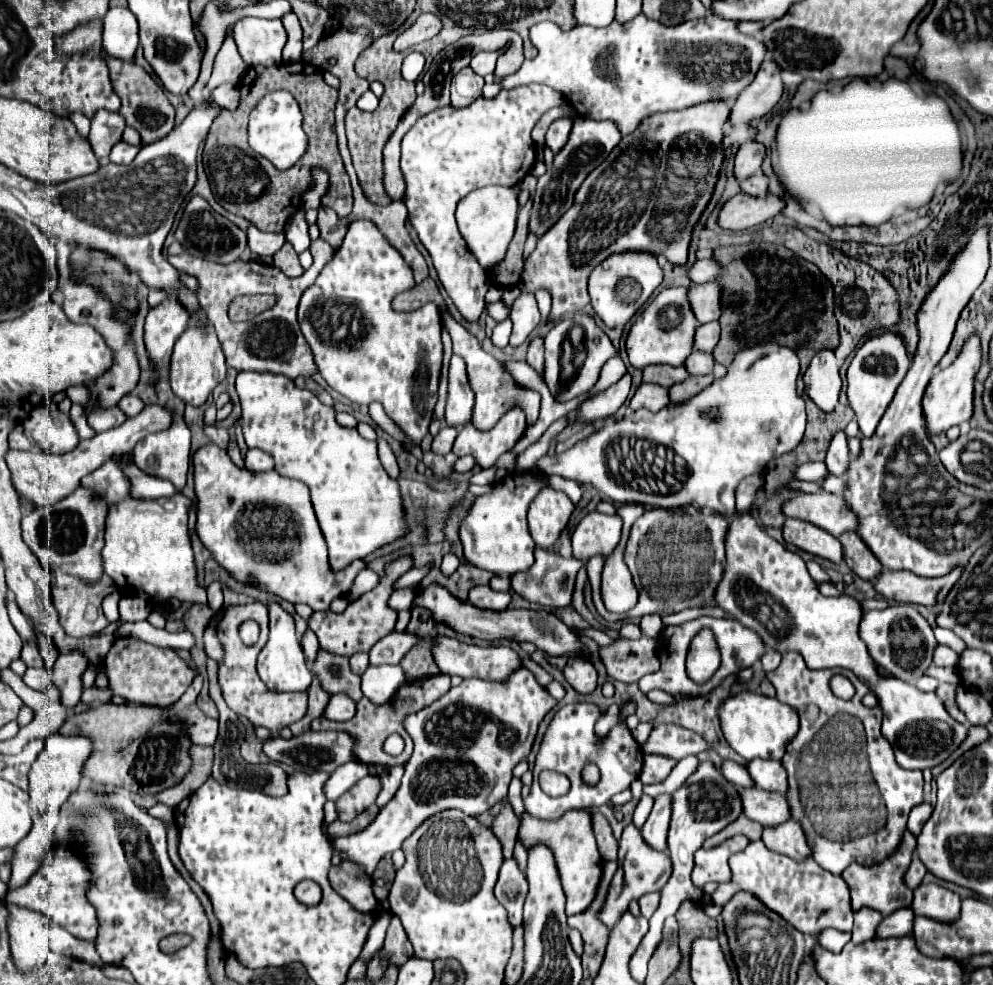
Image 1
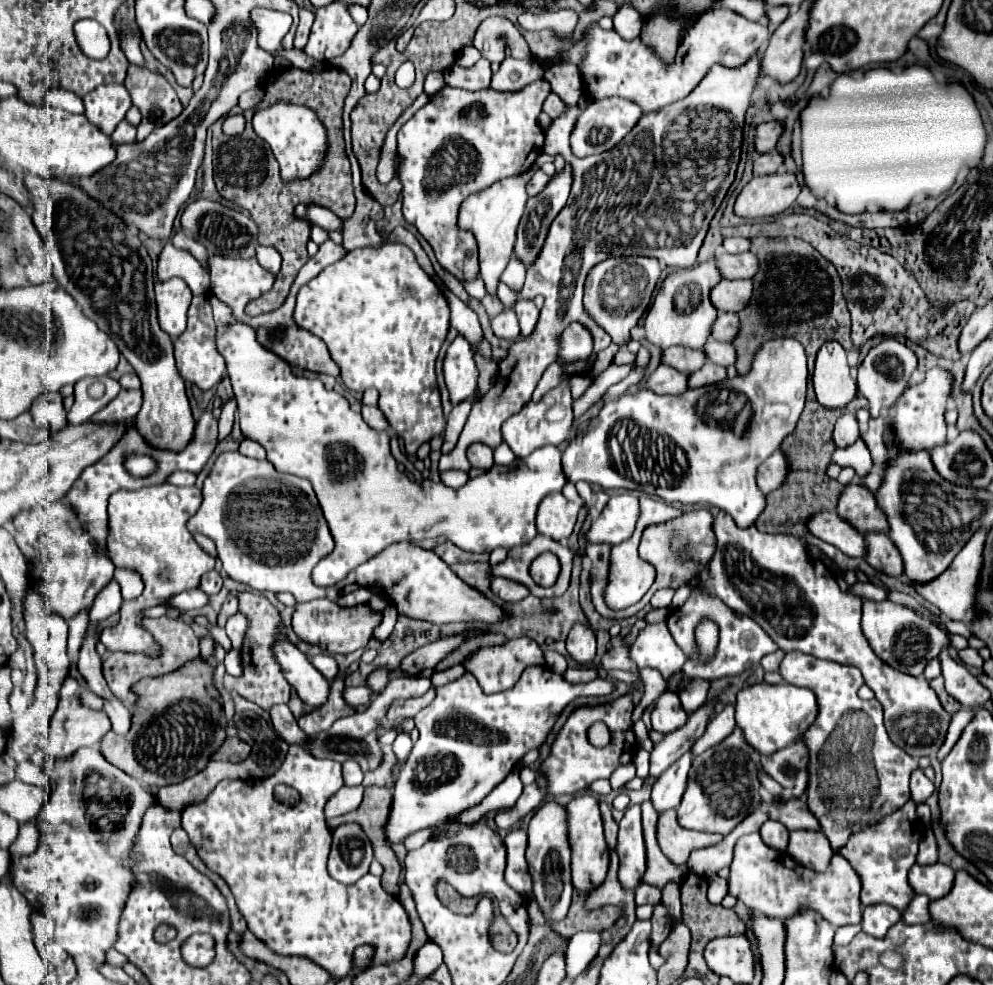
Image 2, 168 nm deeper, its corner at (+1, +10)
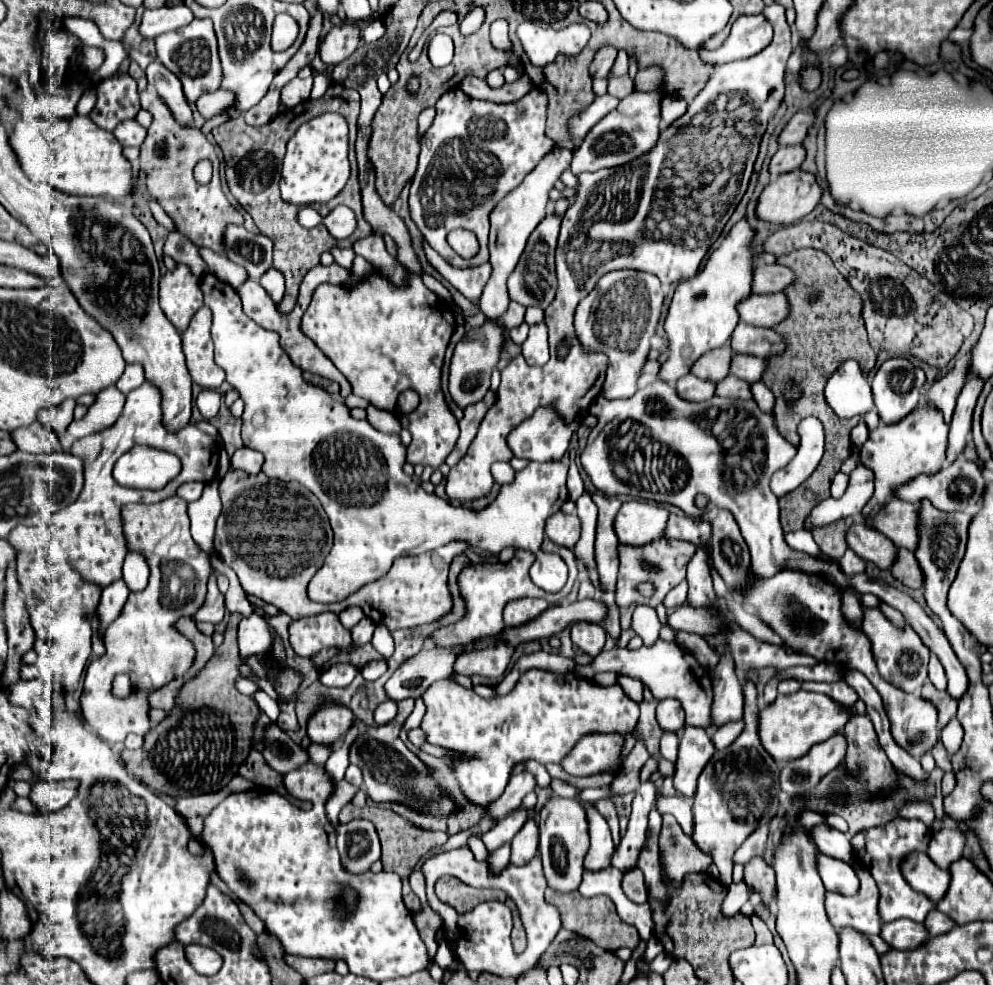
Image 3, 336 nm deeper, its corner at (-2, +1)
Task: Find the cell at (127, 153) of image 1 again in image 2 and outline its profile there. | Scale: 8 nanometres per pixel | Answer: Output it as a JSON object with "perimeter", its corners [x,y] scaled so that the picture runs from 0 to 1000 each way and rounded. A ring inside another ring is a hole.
{"perimeter":[[[128,122],[120,124],[120,128],[116,130],[112,142],[116,146],[128,146],[128,144],[136,144],[136,128],[132,128]]]}

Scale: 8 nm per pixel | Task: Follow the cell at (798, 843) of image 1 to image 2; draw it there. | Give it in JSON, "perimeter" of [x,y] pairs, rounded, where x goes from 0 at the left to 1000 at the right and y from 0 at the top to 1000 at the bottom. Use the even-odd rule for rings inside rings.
{"perimeter":[[[819,843],[795,845],[793,865],[807,879],[813,879],[823,885],[831,885],[835,881],[837,869],[839,869],[839,863],[837,863],[831,847],[819,845]]]}

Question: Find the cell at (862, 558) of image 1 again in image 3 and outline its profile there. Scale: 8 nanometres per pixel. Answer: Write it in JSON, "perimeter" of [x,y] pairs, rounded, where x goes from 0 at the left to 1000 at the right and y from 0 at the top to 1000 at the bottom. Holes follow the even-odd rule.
{"perimeter":[[[904,557],[902,572],[898,574],[896,580],[912,596],[916,596],[916,598],[928,598],[928,578],[924,576],[924,570],[920,568],[918,559]]]}

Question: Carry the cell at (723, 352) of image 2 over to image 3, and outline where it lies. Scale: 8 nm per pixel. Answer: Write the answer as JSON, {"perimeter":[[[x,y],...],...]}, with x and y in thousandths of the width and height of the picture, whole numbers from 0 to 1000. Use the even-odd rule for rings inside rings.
{"perimeter":[[[739,360],[735,377],[753,389],[761,389],[767,385],[771,377],[771,366],[759,360]]]}

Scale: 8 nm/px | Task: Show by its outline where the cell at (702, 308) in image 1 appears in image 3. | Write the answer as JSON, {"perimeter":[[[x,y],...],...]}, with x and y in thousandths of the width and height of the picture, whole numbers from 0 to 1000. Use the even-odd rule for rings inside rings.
{"perimeter":[[[790,297],[775,299],[755,299],[743,310],[745,324],[759,332],[781,332],[796,318],[796,308],[792,308]]]}

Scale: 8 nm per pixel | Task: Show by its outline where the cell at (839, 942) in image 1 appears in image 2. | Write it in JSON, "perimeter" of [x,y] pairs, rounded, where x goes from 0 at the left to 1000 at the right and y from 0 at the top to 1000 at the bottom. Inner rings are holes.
{"perimeter":[[[855,939],[849,940],[849,942],[843,942],[841,944],[841,958],[847,960],[847,958],[855,958],[859,954],[859,950],[868,944],[867,939]]]}

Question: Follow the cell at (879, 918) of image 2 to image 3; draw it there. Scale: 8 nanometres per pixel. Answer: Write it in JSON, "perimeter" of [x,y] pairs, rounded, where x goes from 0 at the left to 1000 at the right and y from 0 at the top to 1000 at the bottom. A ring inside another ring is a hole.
{"perimeter":[[[904,933],[900,937],[890,937],[886,951],[900,963],[924,963],[937,951],[931,937],[920,937],[916,933]]]}

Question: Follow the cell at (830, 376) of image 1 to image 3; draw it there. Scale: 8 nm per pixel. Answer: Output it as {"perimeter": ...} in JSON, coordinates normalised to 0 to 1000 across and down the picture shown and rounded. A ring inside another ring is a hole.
{"perimeter":[[[850,366],[832,389],[832,407],[848,425],[872,421],[880,413],[876,387],[862,366]]]}

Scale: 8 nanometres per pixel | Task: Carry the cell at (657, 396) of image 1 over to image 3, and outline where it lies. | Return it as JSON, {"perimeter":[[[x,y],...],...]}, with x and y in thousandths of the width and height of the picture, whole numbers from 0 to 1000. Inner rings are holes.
{"perimeter":[[[693,379],[689,381],[683,389],[681,389],[681,397],[687,405],[691,407],[711,407],[711,405],[717,405],[719,403],[719,397],[721,397],[721,389],[719,387],[709,387],[709,385],[703,385],[701,381]]]}

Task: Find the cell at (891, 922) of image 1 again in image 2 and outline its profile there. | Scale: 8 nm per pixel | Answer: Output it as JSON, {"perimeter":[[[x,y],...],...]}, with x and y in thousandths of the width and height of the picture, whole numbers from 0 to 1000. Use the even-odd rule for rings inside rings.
{"perimeter":[[[923,908],[913,918],[913,924],[909,924],[909,936],[913,936],[913,938],[934,938],[936,936],[934,918],[936,918],[936,912]]]}

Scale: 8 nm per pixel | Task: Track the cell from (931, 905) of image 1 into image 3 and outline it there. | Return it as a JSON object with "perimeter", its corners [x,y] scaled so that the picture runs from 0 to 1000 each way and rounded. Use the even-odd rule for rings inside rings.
{"perimeter":[[[926,864],[912,868],[908,874],[908,888],[918,903],[935,909],[943,917],[951,911],[957,898],[957,886],[953,882],[947,882],[933,866]]]}

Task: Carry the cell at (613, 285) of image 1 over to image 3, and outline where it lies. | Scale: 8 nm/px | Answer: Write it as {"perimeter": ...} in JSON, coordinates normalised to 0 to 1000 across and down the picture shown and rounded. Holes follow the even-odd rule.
{"perimeter":[[[616,275],[608,279],[600,293],[582,308],[578,318],[578,334],[582,346],[590,352],[588,358],[606,356],[612,362],[610,387],[606,401],[610,405],[632,405],[642,397],[642,383],[653,366],[655,344],[661,338],[661,330],[667,318],[667,293],[663,281],[647,275]]]}

